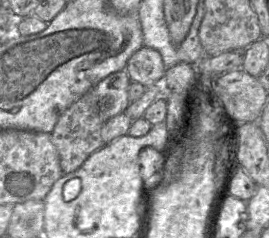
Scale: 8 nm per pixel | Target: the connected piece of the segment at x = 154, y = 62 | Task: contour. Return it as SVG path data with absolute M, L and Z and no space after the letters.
M143 46L130 57L125 71L128 73L132 82L139 82L147 88L162 85L166 68L157 50Z

